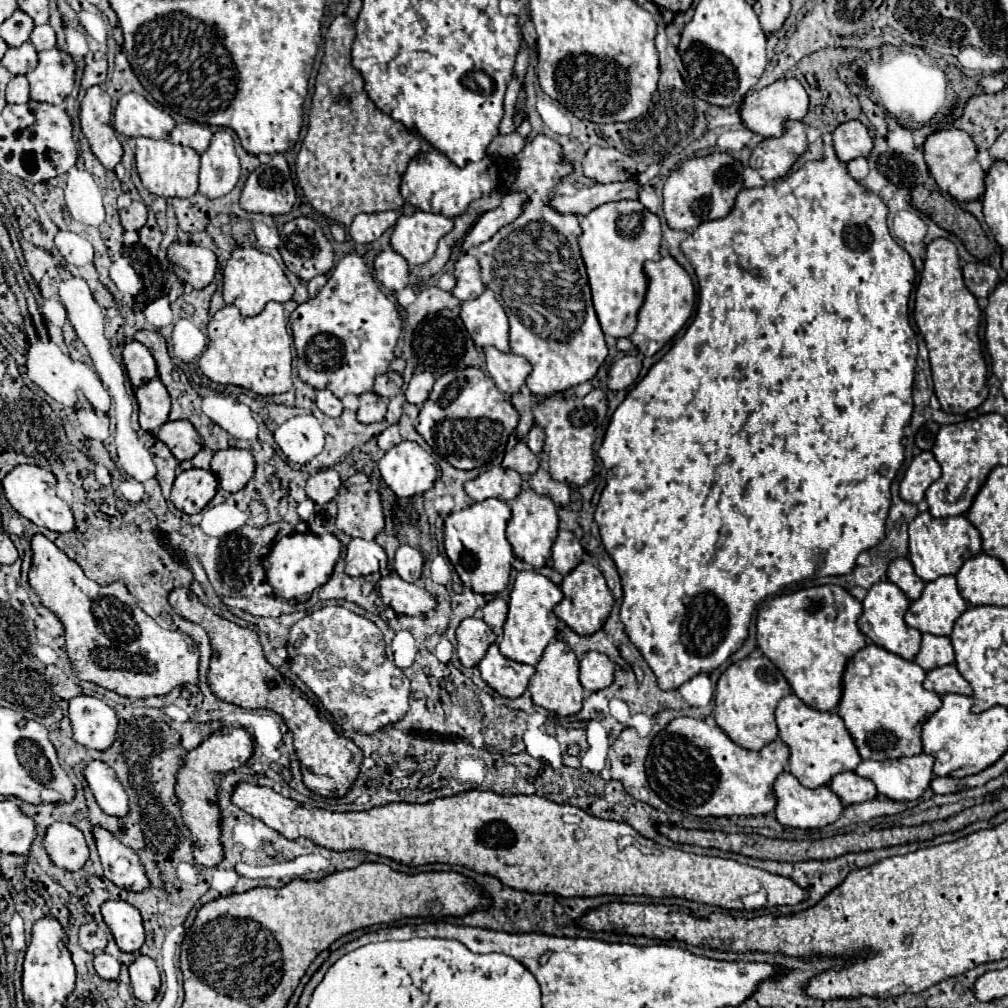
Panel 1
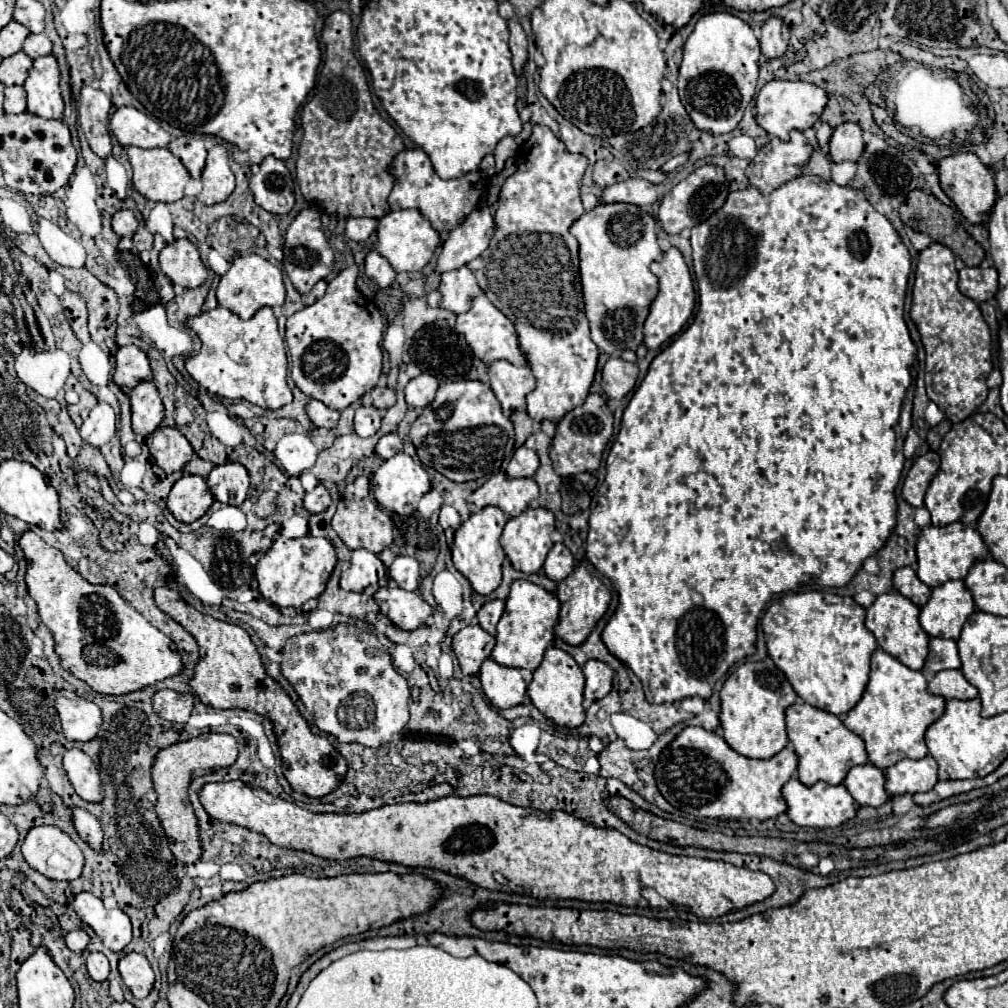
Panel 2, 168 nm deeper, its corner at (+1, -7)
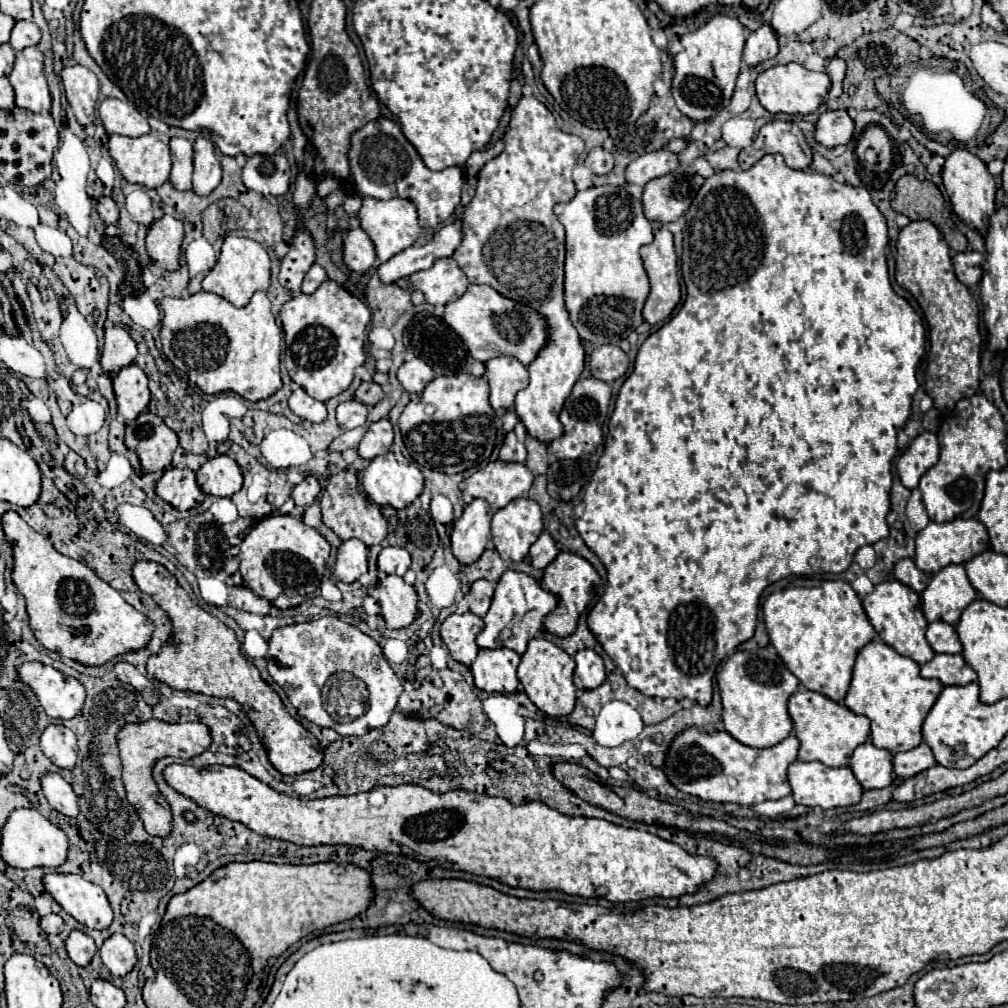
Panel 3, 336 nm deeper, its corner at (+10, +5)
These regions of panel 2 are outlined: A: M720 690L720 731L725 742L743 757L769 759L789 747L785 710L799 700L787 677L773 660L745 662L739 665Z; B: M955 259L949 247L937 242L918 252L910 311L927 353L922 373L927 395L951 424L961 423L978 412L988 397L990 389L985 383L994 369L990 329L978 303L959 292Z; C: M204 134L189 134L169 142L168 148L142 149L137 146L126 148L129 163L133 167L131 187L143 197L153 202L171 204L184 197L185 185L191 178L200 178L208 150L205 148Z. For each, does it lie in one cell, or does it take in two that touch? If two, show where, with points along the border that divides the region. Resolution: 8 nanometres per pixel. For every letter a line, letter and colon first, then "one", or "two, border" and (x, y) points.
A: one
B: one
C: two, border (167, 148), (180, 160), (191, 177)

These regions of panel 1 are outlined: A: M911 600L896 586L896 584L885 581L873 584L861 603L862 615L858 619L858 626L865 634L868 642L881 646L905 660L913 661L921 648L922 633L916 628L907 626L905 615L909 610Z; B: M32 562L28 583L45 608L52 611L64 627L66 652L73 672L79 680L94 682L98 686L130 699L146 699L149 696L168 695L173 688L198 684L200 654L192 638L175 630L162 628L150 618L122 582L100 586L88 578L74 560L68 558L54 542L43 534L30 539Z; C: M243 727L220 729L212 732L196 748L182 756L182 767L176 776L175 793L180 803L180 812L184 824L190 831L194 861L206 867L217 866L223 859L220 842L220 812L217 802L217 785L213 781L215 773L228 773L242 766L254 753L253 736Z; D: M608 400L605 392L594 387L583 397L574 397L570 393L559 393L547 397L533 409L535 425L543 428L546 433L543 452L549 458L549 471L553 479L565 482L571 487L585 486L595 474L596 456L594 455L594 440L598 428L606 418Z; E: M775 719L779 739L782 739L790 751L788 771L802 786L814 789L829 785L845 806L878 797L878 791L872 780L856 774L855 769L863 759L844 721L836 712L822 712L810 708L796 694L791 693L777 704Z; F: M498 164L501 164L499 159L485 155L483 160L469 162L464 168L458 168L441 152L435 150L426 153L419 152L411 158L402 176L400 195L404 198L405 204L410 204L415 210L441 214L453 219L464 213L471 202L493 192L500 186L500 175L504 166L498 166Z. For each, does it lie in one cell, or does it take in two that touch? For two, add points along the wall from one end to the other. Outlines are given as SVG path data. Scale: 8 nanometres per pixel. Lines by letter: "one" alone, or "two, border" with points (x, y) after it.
A: one
B: one
C: one
D: one
E: two, border (854, 771), (852, 769), (840, 771), (829, 782), (829, 785)
F: one

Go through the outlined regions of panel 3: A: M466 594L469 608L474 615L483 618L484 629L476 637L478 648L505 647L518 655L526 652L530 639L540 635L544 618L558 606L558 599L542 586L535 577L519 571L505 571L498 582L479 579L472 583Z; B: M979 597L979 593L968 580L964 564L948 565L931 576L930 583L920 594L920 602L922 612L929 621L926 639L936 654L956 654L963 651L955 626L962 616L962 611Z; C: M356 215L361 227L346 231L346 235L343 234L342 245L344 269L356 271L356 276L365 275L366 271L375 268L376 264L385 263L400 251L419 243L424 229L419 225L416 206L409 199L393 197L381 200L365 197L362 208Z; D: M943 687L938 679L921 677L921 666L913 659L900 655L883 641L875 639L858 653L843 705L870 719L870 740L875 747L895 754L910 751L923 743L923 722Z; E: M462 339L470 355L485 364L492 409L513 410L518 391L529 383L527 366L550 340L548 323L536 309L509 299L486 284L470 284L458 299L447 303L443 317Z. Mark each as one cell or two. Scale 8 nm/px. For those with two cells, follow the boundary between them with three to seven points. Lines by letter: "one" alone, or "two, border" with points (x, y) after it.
A: two, border (497, 582), (491, 600), (483, 618)
B: two, border (929, 623), (933, 620), (945, 620), (955, 625)
C: two, border (361, 227), (373, 244), (375, 257), (378, 262)
D: one
E: two, border (485, 364), (494, 356), (506, 355), (516, 358), (526, 366)

